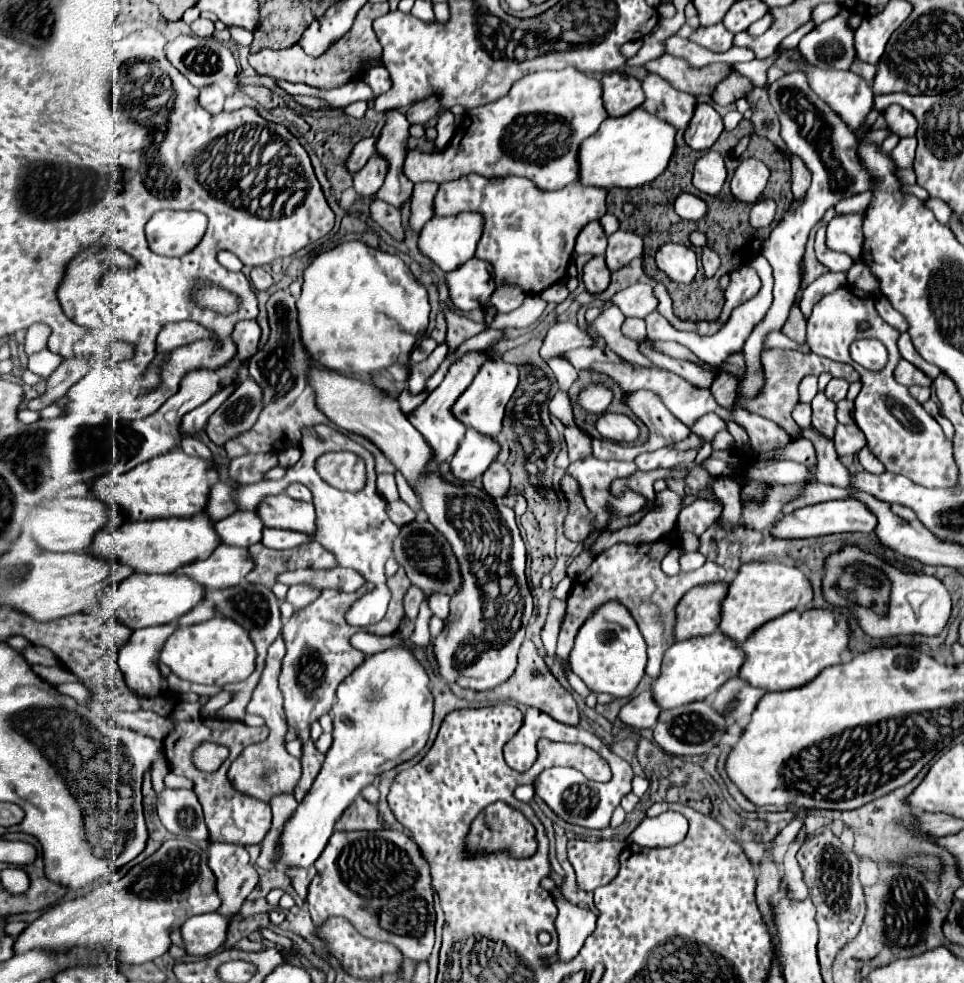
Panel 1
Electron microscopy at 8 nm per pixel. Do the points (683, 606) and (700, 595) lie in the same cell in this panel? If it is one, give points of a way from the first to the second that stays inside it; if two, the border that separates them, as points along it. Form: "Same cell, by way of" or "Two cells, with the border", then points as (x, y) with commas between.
Same cell, by way of (691, 598)

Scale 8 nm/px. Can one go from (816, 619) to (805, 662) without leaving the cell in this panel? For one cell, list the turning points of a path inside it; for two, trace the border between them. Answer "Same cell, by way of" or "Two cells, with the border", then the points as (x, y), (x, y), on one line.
Same cell, by way of (808, 639), (800, 646)

